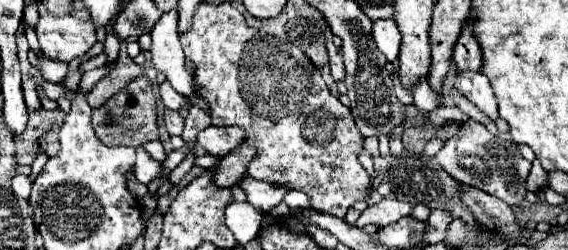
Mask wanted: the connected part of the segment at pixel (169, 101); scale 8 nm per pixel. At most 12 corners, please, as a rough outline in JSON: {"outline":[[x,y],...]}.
{"outline":[[168,81],[159,86],[159,98],[167,108],[179,110],[189,96],[175,92]]}

